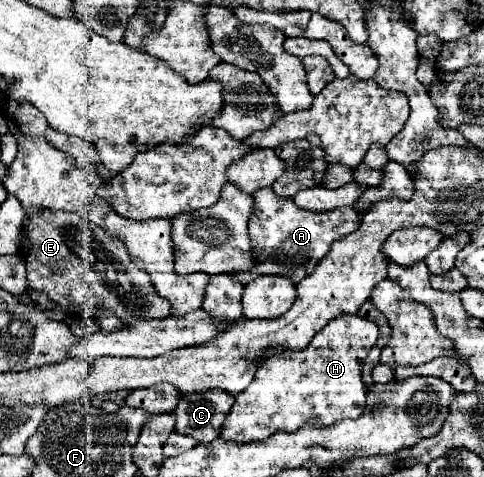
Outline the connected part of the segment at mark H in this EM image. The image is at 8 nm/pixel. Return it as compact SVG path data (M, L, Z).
M340 314L304 350L284 350L262 360L252 384L236 396L220 436L224 440L250 442L276 430L296 432L306 422L318 420L320 426L326 426L362 416L368 394L362 382L362 366L376 340L378 324L358 314Z

